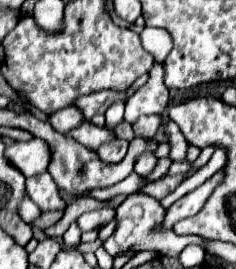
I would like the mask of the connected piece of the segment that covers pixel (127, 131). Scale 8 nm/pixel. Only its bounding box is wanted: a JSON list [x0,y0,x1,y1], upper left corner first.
[105,120,135,142]

